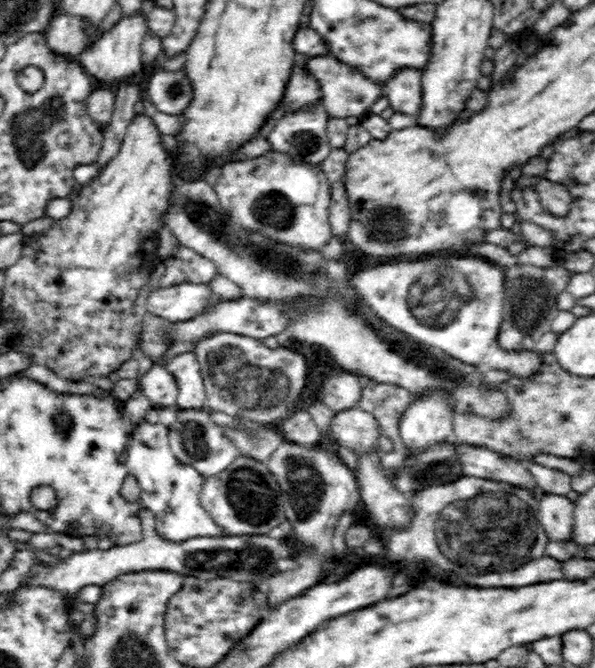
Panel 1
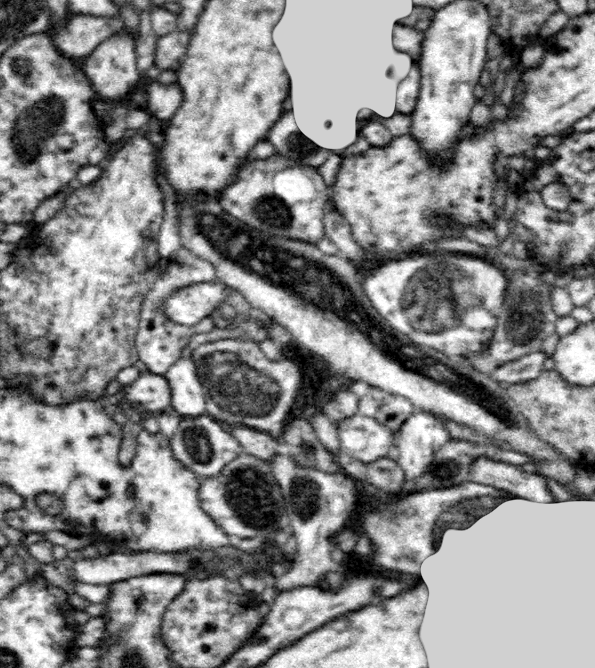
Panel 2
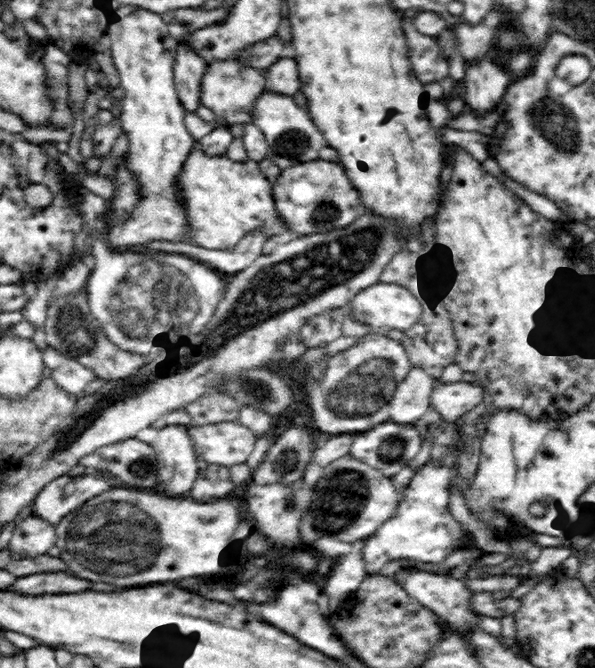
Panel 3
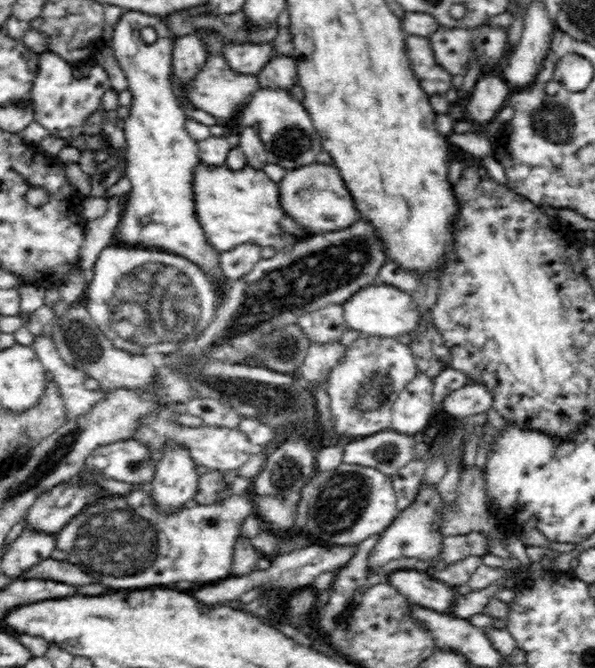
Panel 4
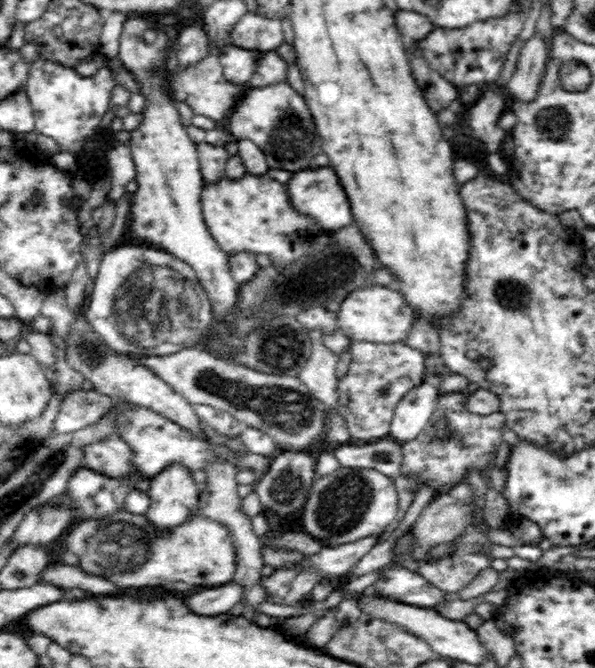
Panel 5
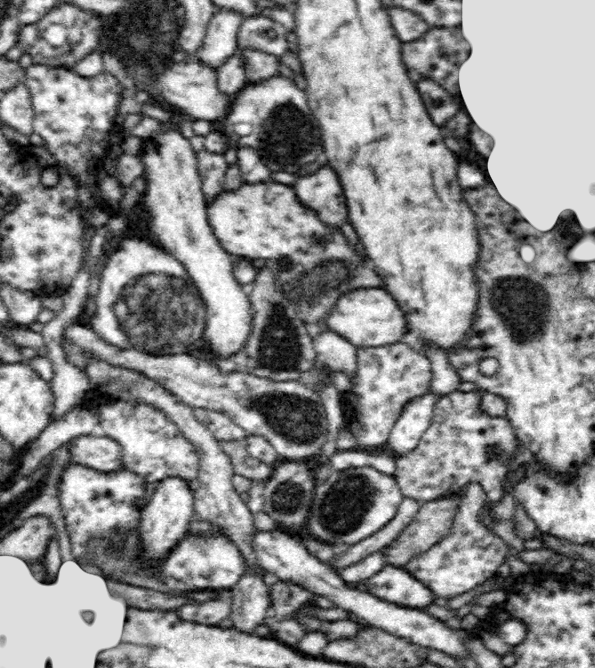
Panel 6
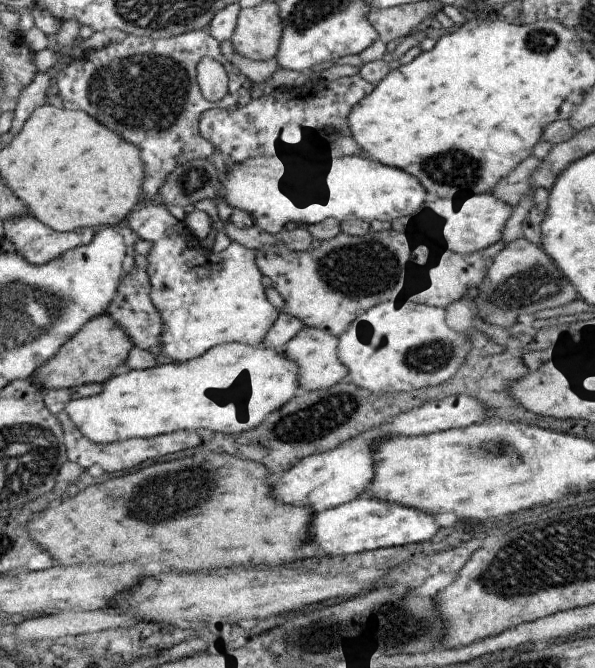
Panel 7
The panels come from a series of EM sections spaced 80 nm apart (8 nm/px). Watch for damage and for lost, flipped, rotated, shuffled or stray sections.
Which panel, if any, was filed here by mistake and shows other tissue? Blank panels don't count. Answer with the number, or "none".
7

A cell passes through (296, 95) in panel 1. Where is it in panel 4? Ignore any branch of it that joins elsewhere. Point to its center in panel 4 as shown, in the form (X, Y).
(281, 72)

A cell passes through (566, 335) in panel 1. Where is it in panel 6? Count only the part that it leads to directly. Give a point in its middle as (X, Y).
(19, 404)

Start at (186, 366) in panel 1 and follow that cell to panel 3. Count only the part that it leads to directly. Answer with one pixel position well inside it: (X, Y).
(414, 397)

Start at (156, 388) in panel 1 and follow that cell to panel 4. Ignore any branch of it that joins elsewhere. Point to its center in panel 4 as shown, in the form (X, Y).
(474, 399)

